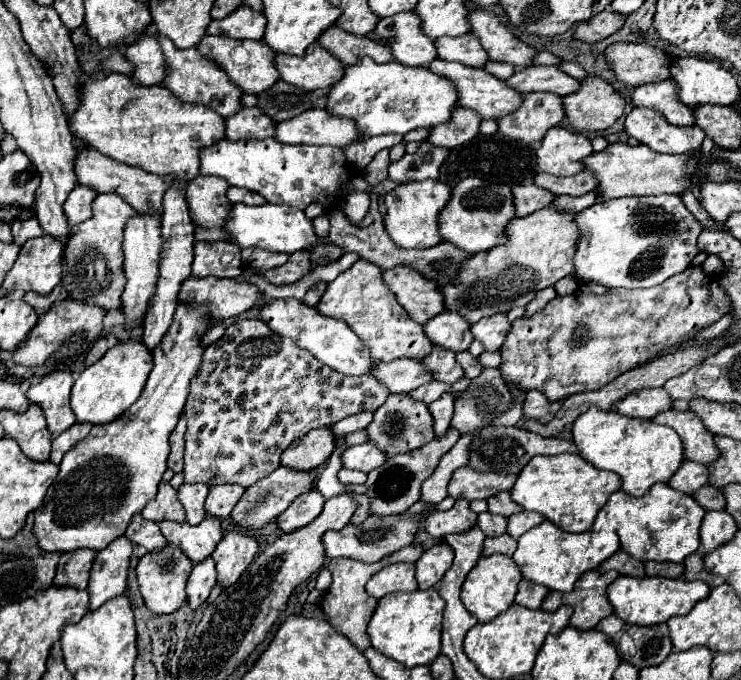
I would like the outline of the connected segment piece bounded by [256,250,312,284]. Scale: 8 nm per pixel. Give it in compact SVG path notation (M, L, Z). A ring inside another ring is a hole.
M300 250L300 252L290 254L290 258L284 266L278 266L274 270L256 270L256 272L272 284L292 284L292 282L300 280L304 274L308 274L310 270L312 270L310 254Z

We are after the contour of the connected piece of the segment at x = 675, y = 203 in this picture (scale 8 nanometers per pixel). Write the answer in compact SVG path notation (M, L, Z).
M678 194L598 202L578 212L574 224L580 230L580 238L572 258L572 276L580 282L596 282L608 288L650 288L680 274L698 254L696 238L702 232L702 226L686 210Z

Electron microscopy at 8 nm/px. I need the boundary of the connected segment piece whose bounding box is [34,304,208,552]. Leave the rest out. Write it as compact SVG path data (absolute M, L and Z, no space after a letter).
M180 304L166 338L152 350L154 368L138 402L130 406L122 418L106 426L94 426L88 438L64 454L60 474L48 488L44 504L34 514L34 534L42 550L104 550L126 532L132 516L156 496L170 452L168 436L182 414L190 380L200 366L200 336L208 328L206 316L208 312L204 308L192 310Z

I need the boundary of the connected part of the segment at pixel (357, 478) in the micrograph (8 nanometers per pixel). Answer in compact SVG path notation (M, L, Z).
M342 468L338 475L339 481L343 484L364 484L367 480L367 474L357 470L348 470Z

